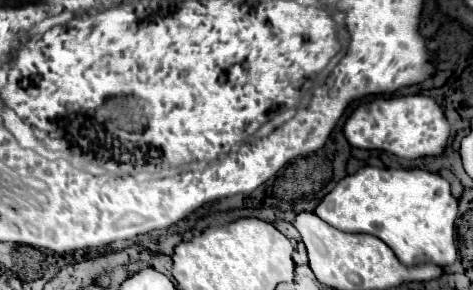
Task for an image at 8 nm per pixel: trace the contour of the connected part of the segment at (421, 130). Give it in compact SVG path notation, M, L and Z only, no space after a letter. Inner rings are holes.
M409 94L398 97L395 95L373 97L349 116L343 130L347 140L355 148L383 150L399 158L415 160L425 156L433 156L433 158L441 156L447 148L451 126L445 118L445 112L433 98L421 94Z

